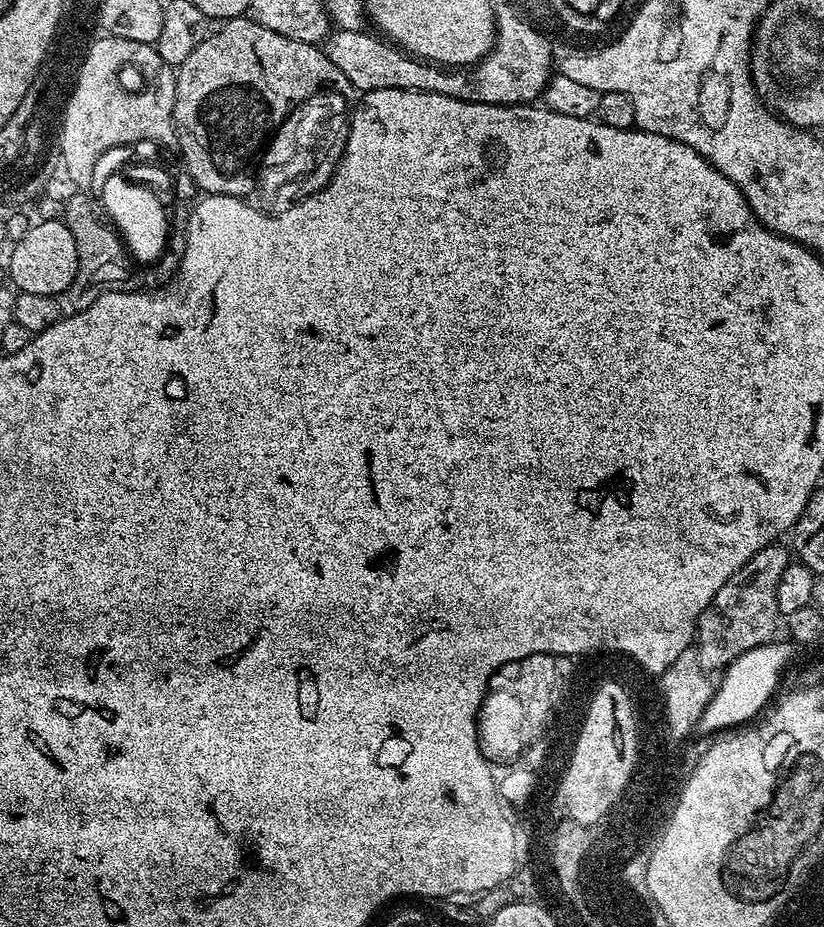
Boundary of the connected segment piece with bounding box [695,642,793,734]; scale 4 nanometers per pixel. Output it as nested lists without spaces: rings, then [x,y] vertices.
[[[769,642],[758,646],[739,656],[730,667],[724,669],[706,710],[702,710],[702,718],[695,726],[697,733],[716,732],[712,734],[720,734],[725,730],[747,725],[752,715],[762,710],[765,697],[771,693],[772,684],[778,684],[778,676],[789,671],[791,665],[788,663],[792,660],[793,645],[776,643]]]

